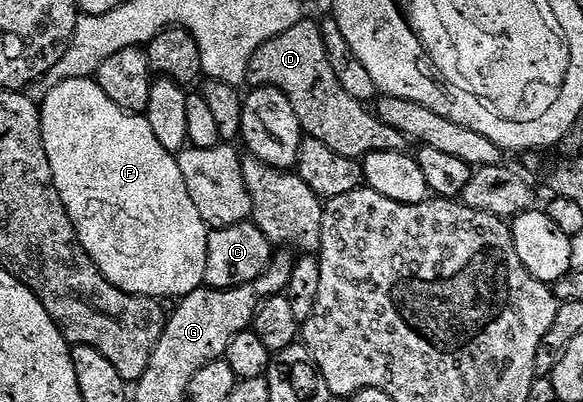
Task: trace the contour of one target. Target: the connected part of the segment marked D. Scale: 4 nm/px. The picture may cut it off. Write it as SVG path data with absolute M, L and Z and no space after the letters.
M311 17L301 19L298 25L286 29L286 33L266 41L266 45L262 45L258 53L250 57L247 86L276 87L287 97L290 105L294 105L294 113L298 113L298 121L305 136L322 141L322 145L330 145L330 149L334 149L334 153L342 153L342 157L363 160L372 153L405 150L405 135L398 133L398 129L390 129L390 125L383 123L365 104L354 101L354 97L350 97L350 93L342 89L342 81L338 81L338 73L334 73L334 65L328 56L320 23Z

